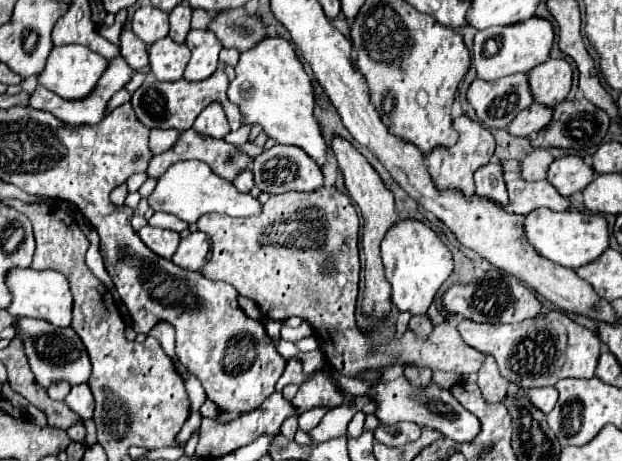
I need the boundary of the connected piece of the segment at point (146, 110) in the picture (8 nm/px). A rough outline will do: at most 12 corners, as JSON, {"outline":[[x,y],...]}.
{"outline":[[217,71],[199,83],[149,79],[135,91],[137,119],[149,129],[193,127],[217,101],[231,129],[239,113],[227,99],[227,75]]}

